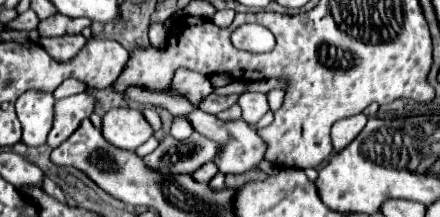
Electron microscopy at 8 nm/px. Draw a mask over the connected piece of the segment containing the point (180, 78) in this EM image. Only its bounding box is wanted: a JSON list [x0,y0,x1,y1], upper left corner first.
[172,68,212,104]

